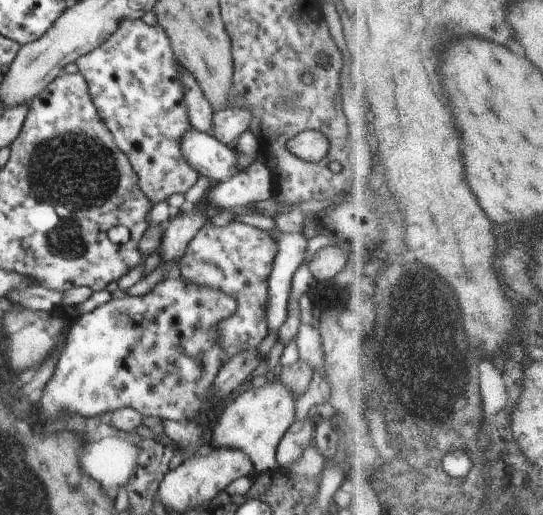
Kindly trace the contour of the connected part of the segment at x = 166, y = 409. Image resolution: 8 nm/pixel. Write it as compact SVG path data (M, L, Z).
M179 272L170 274L158 282L144 296L112 298L88 314L82 314L76 324L69 328L54 375L42 390L42 398L36 404L36 412L44 420L56 420L62 414L101 416L131 407L143 416L187 422L196 420L212 406L212 382L228 356L218 342L218 322L236 313L234 296L216 288L188 284Z

